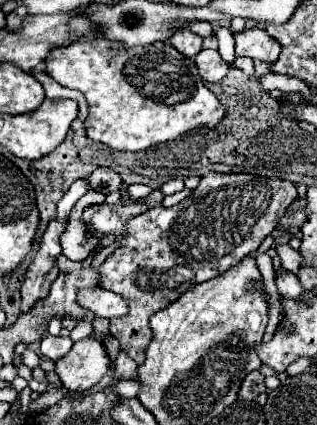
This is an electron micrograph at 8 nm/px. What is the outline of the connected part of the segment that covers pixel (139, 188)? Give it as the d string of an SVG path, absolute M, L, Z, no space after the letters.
M133 184L127 187L129 195L136 200L148 196L153 190L150 186L144 184Z

